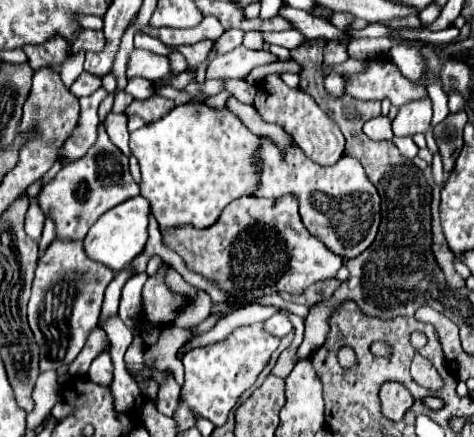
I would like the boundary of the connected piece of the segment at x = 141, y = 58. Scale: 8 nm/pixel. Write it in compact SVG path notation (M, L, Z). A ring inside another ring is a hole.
M134 50L130 54L130 60L128 60L128 78L132 76L144 76L148 80L156 80L156 78L166 78L170 76L170 64L168 64L168 58L166 56L158 56L158 54L152 54L152 52L146 52L146 50Z

